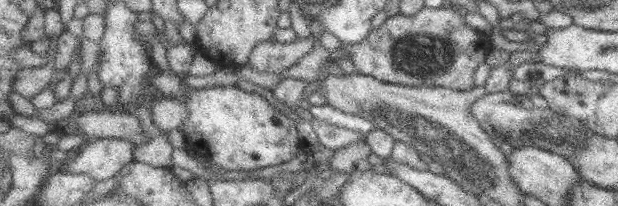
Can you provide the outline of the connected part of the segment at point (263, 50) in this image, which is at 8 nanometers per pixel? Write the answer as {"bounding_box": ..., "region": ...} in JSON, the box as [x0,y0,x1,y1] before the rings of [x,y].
{"bounding_box":[247,36,316,76],"region":[[[312,36],[298,37],[294,42],[289,43],[272,39],[261,42],[257,47],[254,47],[247,64],[262,72],[264,76],[268,76],[280,73],[290,66],[296,66],[314,48],[316,48],[316,39]]]}

